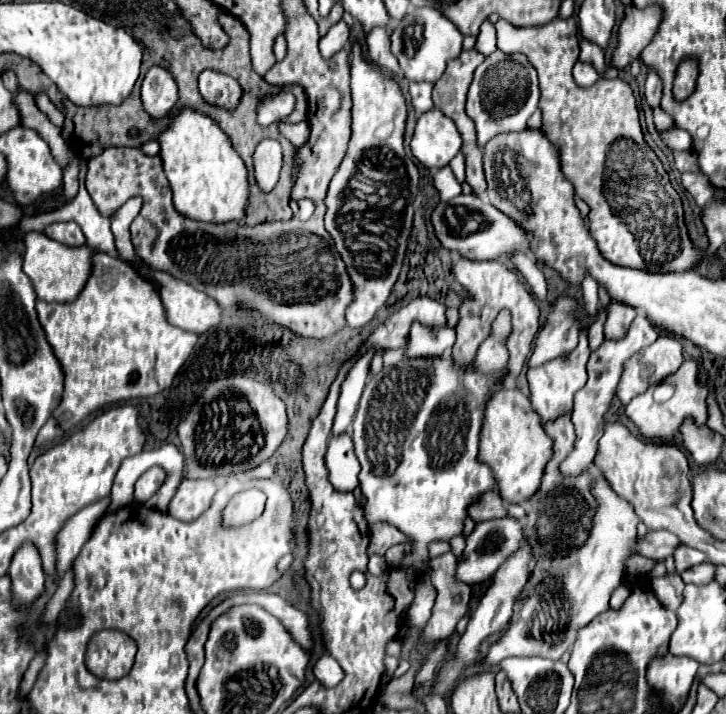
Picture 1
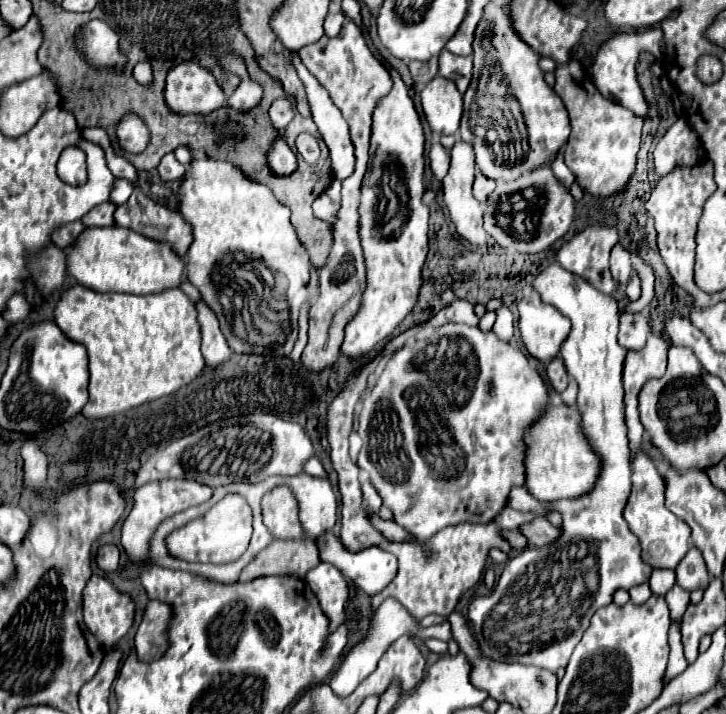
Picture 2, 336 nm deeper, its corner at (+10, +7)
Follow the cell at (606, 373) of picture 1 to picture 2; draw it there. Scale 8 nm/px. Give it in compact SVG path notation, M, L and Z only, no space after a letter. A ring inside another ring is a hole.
M642 310L638 314L622 314L620 316L620 332L618 332L618 344L626 350L640 350L646 344L646 338L650 334L648 328L648 312Z

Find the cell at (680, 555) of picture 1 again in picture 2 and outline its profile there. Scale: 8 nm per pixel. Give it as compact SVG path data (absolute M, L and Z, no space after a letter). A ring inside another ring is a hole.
M690 548L688 554L684 556L684 560L678 564L676 568L676 584L688 592L692 590L706 590L710 578L708 578L708 570L704 564L704 558L700 554L698 548Z

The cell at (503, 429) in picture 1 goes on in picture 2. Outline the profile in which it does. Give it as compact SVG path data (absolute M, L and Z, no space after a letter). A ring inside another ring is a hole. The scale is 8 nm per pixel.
M550 406L530 428L526 442L526 486L536 500L572 500L594 488L596 476L600 476L600 456L596 456L584 436L580 436L580 412L576 412L574 406Z

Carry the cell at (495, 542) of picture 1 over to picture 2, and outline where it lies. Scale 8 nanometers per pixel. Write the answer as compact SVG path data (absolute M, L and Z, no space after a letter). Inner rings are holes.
M536 518L534 522L520 528L528 538L528 546L548 546L554 544L560 536L560 528L552 526L546 518Z

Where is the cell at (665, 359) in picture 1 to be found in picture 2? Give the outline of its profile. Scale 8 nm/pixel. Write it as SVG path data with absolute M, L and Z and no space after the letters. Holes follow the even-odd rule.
M650 334L648 342L642 350L628 352L624 360L624 390L626 390L626 426L628 426L628 440L630 440L630 462L632 456L640 450L642 440L642 424L638 416L638 392L642 390L648 378L660 378L666 372L666 354L668 344L658 336Z

